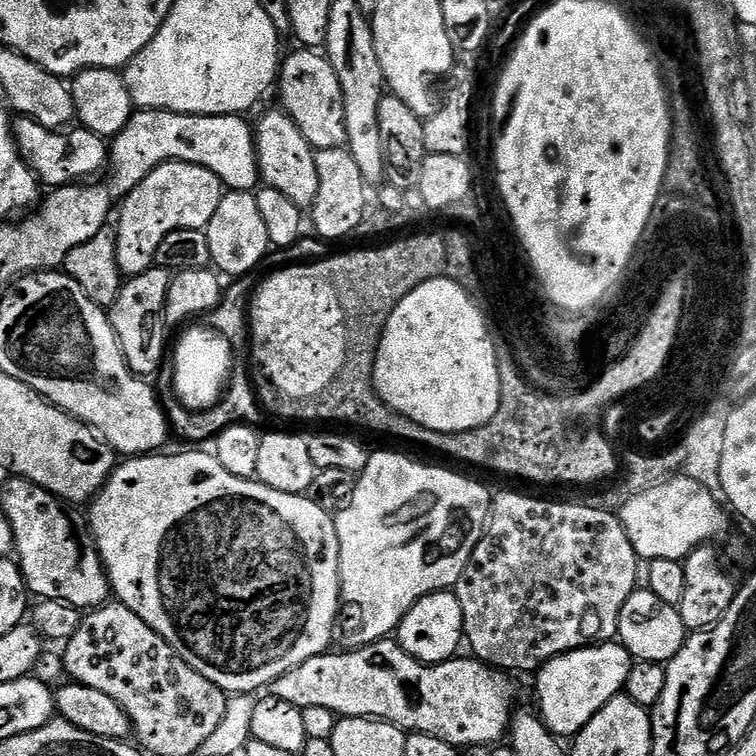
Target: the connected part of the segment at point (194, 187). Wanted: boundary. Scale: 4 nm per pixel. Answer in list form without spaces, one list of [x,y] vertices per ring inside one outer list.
[[[167,160],[151,172],[132,193],[124,197],[118,208],[120,221],[114,224],[118,266],[125,277],[137,276],[155,265],[156,251],[158,246],[162,246],[162,238],[166,238],[166,234],[174,234],[174,230],[207,229],[225,191],[218,174],[190,162]]]

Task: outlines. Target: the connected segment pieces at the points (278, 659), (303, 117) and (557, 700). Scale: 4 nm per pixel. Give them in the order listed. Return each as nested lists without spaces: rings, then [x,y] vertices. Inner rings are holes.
[[[211,451],[180,452],[177,456],[164,455],[149,454],[146,456],[134,456],[117,463],[116,467],[112,469],[112,475],[104,483],[104,487],[96,493],[94,499],[91,501],[90,507],[87,509],[89,512],[86,524],[91,531],[93,540],[96,541],[96,549],[100,551],[100,561],[104,563],[104,568],[108,572],[108,583],[111,591],[114,593],[115,599],[119,603],[125,604],[130,610],[134,610],[134,614],[138,614],[138,618],[142,618],[142,622],[146,622],[146,626],[150,626],[150,630],[157,632],[191,668],[198,670],[198,674],[202,674],[202,678],[210,678],[210,682],[214,682],[226,694],[256,694],[259,688],[267,689],[275,680],[282,678],[282,674],[286,674],[290,670],[302,666],[302,662],[306,662],[315,656],[325,655],[333,647],[332,635],[336,632],[336,615],[339,614],[340,608],[342,609],[342,597],[340,595],[340,551],[338,550],[338,534],[336,533],[336,521],[333,513],[331,511],[328,513],[319,504],[319,502],[321,503],[319,499],[307,494],[302,496],[286,494],[282,490],[274,490],[270,486],[261,484],[255,478],[239,480],[236,477],[236,473],[232,472],[222,462],[218,462],[218,458]]]
[[[327,55],[320,56],[288,56],[283,57],[278,77],[278,92],[280,88],[279,107],[302,130],[306,142],[312,144],[313,149],[342,148],[347,145],[346,118],[344,117],[344,103],[342,102],[341,87],[338,86],[338,74],[334,74],[334,66],[330,66]]]
[[[605,642],[595,646],[585,646],[555,656],[535,673],[536,704],[538,715],[548,731],[557,738],[574,738],[610,702],[610,698],[624,692],[624,683],[630,674],[634,657],[619,642]]]

